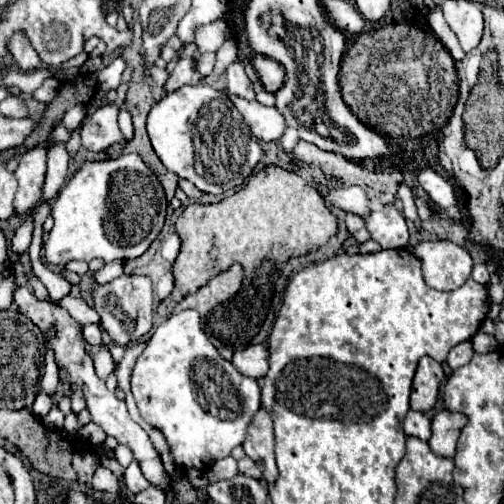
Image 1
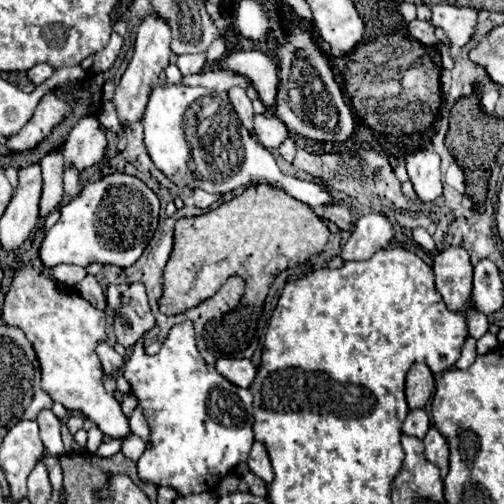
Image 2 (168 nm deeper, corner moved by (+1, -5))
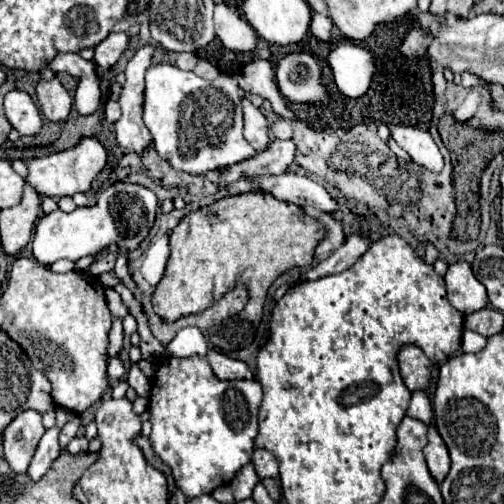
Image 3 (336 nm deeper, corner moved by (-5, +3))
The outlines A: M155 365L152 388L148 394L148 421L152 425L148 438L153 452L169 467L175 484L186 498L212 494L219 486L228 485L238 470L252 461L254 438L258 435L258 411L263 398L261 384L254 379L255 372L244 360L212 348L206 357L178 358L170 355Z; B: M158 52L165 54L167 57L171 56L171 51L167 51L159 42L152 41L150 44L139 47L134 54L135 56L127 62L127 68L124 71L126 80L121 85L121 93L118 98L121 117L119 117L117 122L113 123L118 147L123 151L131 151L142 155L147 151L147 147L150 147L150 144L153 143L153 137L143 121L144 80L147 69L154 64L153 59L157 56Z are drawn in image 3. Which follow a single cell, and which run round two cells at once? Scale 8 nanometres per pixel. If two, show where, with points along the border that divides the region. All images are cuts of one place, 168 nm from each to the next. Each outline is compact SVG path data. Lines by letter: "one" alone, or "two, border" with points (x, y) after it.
A: two, border (206, 356), (211, 370), (221, 379), (253, 379)
B: one

